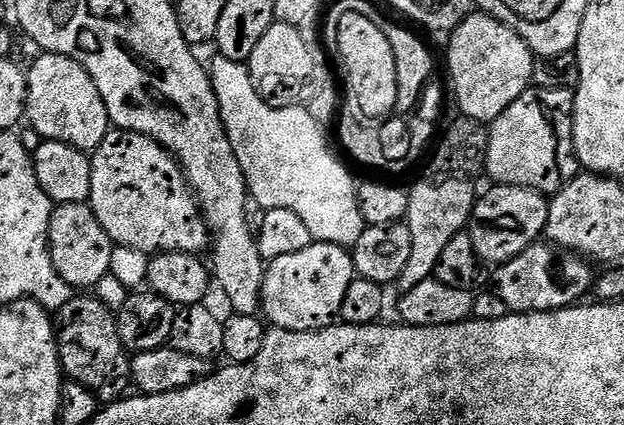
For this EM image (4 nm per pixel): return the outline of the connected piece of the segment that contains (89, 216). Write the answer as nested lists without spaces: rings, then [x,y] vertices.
[[[87,203],[61,204],[53,207],[48,231],[48,253],[54,270],[73,290],[92,290],[103,276],[109,275],[112,268],[111,238],[102,230],[98,218]]]

